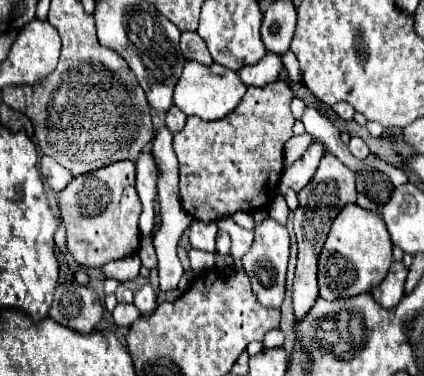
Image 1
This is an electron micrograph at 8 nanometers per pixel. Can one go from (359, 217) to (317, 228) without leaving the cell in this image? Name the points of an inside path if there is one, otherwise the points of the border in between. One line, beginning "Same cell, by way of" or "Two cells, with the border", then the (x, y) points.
Two cells, with the border (319, 296), (316, 271), (321, 248), (323, 248), (328, 231), (331, 229), (331, 224), (341, 211), (341, 208), (347, 204), (355, 203)

